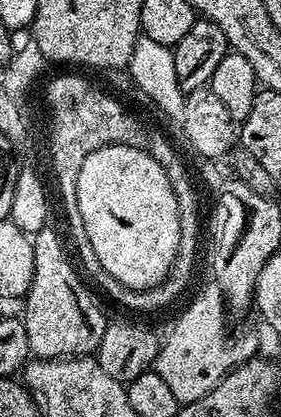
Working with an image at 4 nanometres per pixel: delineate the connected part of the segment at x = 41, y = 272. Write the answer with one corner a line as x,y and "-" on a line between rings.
45,226
32,236
34,273
32,286
24,297
28,346
31,353
40,360
90,356
98,351
98,343
100,338
104,338
108,317
94,301
93,294
86,289
87,281
80,275
75,261
74,264
70,261
61,238
51,228

